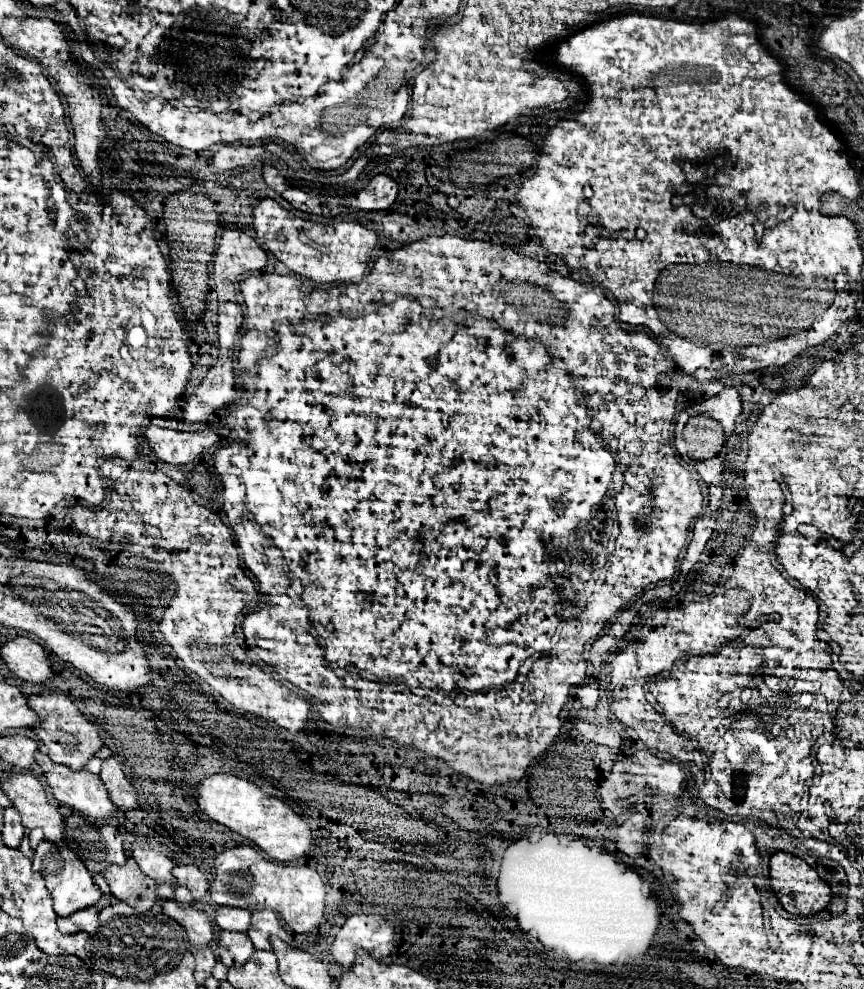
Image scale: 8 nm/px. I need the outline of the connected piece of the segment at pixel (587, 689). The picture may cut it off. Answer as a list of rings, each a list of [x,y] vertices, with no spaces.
[[[594,684],[580,686],[576,690],[576,696],[580,698],[580,702],[582,702],[584,708],[594,708],[598,704],[598,686],[594,686]]]

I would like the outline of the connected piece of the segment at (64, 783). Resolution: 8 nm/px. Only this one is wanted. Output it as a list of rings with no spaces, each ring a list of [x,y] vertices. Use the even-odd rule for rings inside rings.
[[[36,752],[36,762],[42,766],[44,770],[44,776],[48,780],[48,786],[54,794],[54,798],[60,802],[60,804],[66,804],[70,806],[72,810],[80,812],[80,814],[86,814],[88,818],[96,820],[96,822],[106,822],[108,818],[112,818],[118,808],[116,804],[110,800],[108,792],[106,792],[106,784],[102,784],[102,778],[98,774],[90,774],[90,772],[74,772],[70,768],[66,768],[64,764],[56,764],[52,762],[46,754],[42,752]]]

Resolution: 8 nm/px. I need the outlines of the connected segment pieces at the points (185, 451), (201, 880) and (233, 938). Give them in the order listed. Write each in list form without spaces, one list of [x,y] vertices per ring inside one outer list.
[[[148,426],[146,438],[162,462],[168,464],[188,464],[192,462],[202,450],[212,448],[220,442],[220,436],[212,430],[204,432],[180,432],[172,428]]]
[[[178,864],[178,866],[174,866],[172,874],[174,874],[178,886],[186,886],[192,892],[194,900],[200,900],[200,898],[206,896],[208,880],[200,872],[198,866],[194,866],[194,864]]]
[[[222,930],[218,934],[216,952],[224,966],[234,968],[234,966],[246,964],[246,960],[250,960],[250,956],[256,952],[256,948],[254,948],[254,944],[250,944],[250,938],[246,934]]]

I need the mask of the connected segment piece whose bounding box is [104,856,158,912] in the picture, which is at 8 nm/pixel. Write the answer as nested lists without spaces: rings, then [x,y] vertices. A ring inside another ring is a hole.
[[[130,856],[124,866],[112,864],[104,870],[106,882],[110,886],[110,892],[134,906],[138,912],[146,912],[154,906],[158,900],[158,882],[150,880],[136,864],[136,860]]]

